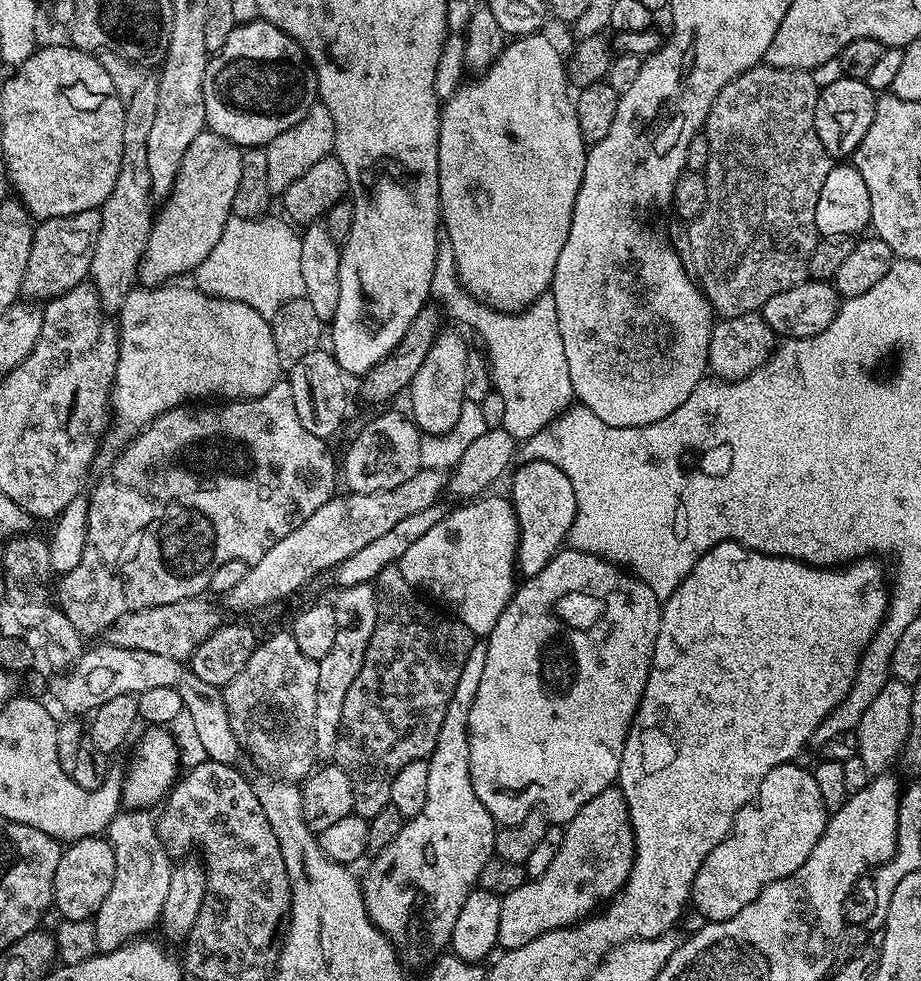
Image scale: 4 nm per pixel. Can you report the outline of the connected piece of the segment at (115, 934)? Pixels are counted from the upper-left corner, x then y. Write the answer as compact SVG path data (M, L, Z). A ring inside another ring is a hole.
M121 810L110 822L106 833L114 852L114 886L110 886L110 894L106 894L106 902L97 910L94 917L96 925L96 946L100 952L113 952L137 938L143 937L148 927L155 925L162 914L163 902L169 893L171 872L174 860L160 836L156 832L156 820L148 810Z

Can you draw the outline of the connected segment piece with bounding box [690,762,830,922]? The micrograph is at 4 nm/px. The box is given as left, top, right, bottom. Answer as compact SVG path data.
M799 763L780 764L758 786L758 794L732 819L732 830L728 836L702 862L692 883L691 907L705 921L734 918L738 910L743 910L762 894L770 882L778 882L806 858L810 850L818 846L830 815L822 802L818 782L814 782L811 771L799 768Z

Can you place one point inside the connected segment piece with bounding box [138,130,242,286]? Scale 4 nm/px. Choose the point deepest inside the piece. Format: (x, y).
(191, 220)

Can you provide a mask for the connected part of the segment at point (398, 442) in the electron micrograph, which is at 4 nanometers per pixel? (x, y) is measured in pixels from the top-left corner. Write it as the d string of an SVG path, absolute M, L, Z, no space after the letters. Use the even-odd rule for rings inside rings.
M384 412L376 416L353 440L344 460L342 456L342 480L348 483L347 491L381 492L394 490L402 482L414 478L421 469L419 446L422 433L407 415L400 412Z

